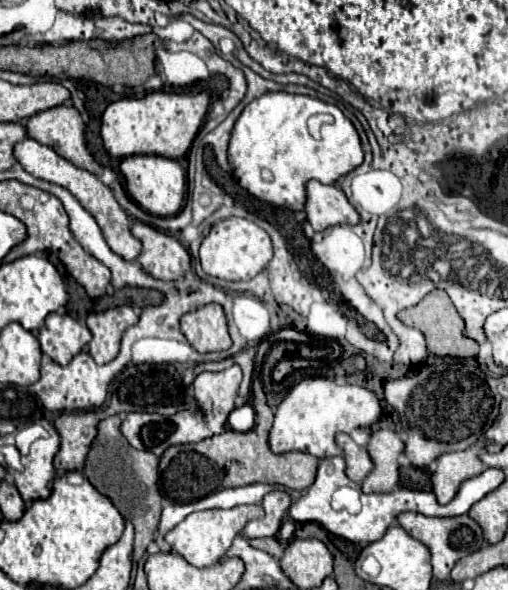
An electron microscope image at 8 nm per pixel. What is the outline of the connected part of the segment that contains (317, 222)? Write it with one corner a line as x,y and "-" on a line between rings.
310,180
306,184
306,218
316,232
336,224
358,224
360,216
344,192
334,184

